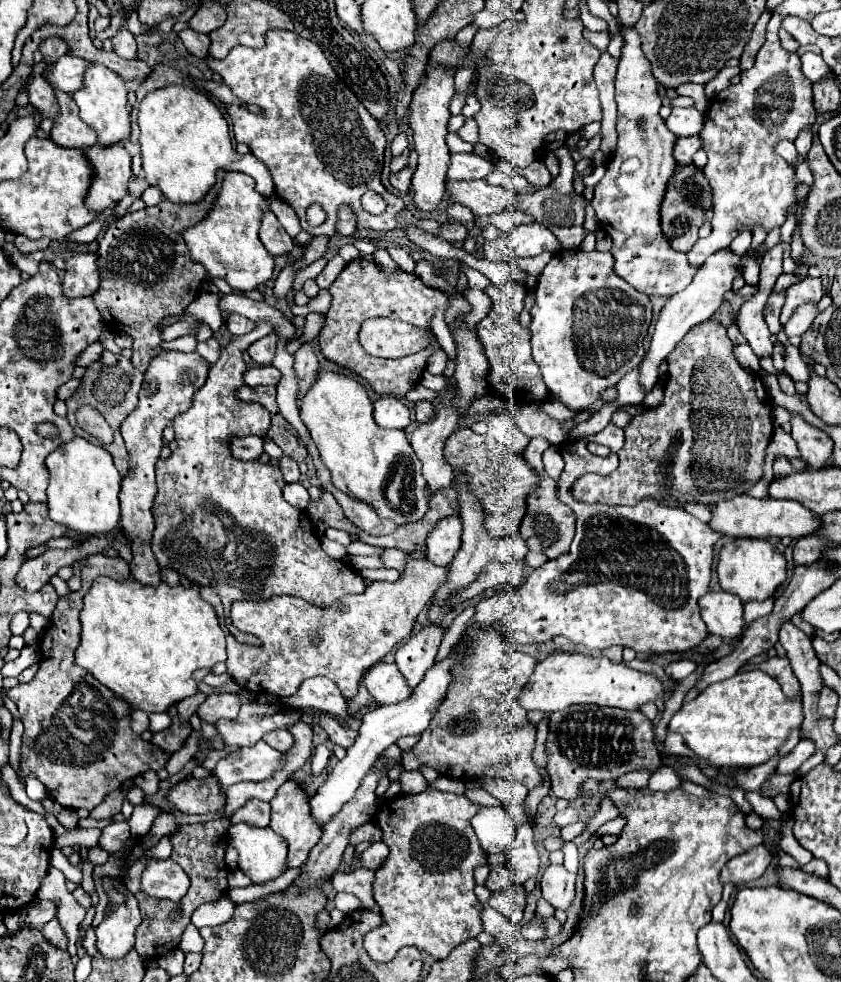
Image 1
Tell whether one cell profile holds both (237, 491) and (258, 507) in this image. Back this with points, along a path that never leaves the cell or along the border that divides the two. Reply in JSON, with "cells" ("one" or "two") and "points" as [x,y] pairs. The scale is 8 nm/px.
{"cells":"one","points":[[248,501]]}

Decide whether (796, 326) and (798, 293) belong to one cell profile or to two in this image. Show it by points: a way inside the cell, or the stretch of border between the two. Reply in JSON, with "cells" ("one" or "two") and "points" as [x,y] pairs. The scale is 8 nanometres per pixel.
{"cells":"two","points":[[784,326],[793,315],[793,312],[796,311],[797,306],[810,301],[817,303]]}

